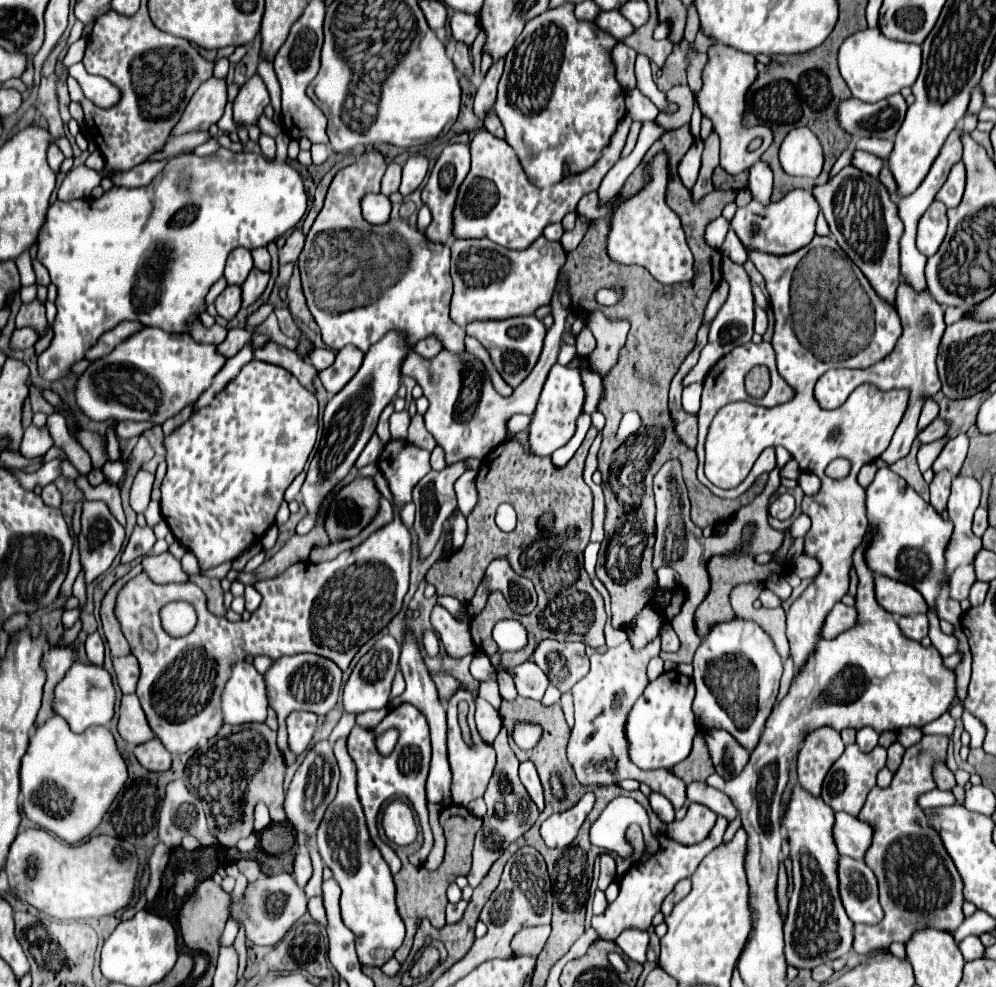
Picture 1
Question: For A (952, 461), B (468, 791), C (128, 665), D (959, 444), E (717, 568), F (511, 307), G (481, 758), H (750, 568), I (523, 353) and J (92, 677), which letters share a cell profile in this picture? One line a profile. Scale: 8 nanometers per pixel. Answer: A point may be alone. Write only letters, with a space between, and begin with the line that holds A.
A D
B G
C
E H
F
I
J

